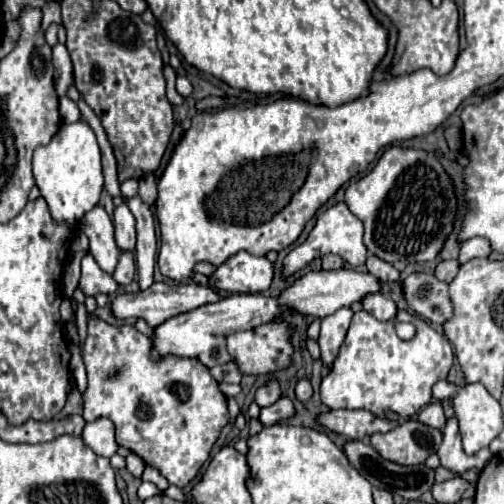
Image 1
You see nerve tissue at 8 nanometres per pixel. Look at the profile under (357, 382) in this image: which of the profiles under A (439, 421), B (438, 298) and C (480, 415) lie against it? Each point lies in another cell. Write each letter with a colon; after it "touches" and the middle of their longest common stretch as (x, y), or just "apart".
A: touches (423, 406)
B: touches (421, 317)
C: touches (434, 384)

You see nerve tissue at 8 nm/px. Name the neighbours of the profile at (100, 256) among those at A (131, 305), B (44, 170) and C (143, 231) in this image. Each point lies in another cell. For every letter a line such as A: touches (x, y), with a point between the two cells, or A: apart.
A: apart
B: touches (86, 213)
C: apart

